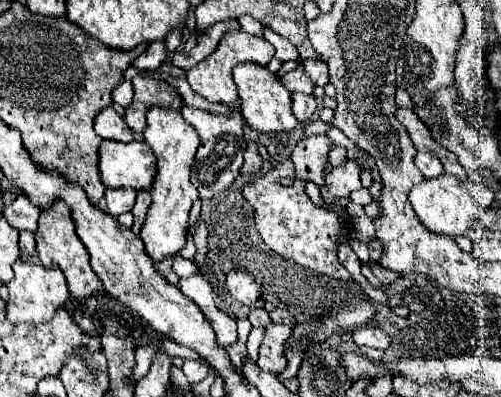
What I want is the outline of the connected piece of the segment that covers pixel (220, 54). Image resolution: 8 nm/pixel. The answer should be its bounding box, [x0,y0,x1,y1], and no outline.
[186,31,274,107]

